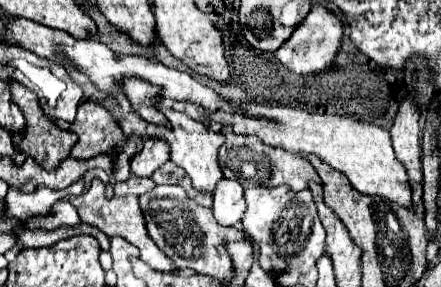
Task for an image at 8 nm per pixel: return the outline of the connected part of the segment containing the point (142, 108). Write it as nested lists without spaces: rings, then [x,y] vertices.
[[[124,79],[122,91],[126,93],[126,97],[132,103],[132,109],[146,121],[150,123],[160,123],[160,125],[168,125],[168,121],[164,119],[162,113],[156,111],[154,103],[156,103],[156,93],[158,87],[152,87],[150,83],[142,81],[142,79]]]

